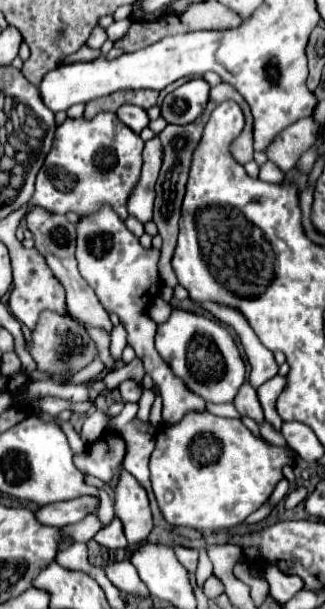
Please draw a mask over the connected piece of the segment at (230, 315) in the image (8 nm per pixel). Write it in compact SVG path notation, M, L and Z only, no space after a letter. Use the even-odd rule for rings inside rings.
M203 303L205 311L209 311L215 319L219 319L221 323L231 325L237 335L239 341L247 353L247 359L251 363L251 373L249 373L249 383L253 387L259 387L261 383L265 383L267 379L275 377L279 371L279 365L273 357L273 351L269 351L255 335L255 331L251 329L251 325L247 323L247 319L243 319L241 313L237 313L237 309L231 307L221 307L221 305L213 305L213 303Z

